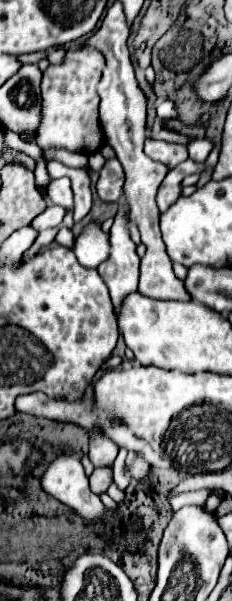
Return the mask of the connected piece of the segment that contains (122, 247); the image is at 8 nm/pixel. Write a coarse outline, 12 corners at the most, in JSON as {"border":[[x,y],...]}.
{"border":[[120,206],[98,272],[114,306],[138,288],[140,258]]}

